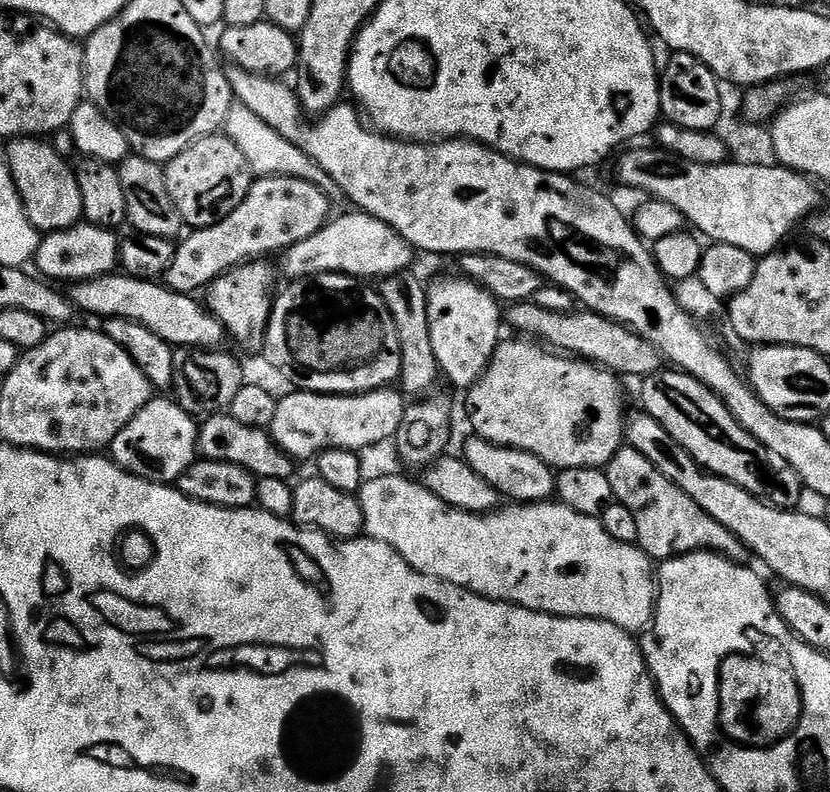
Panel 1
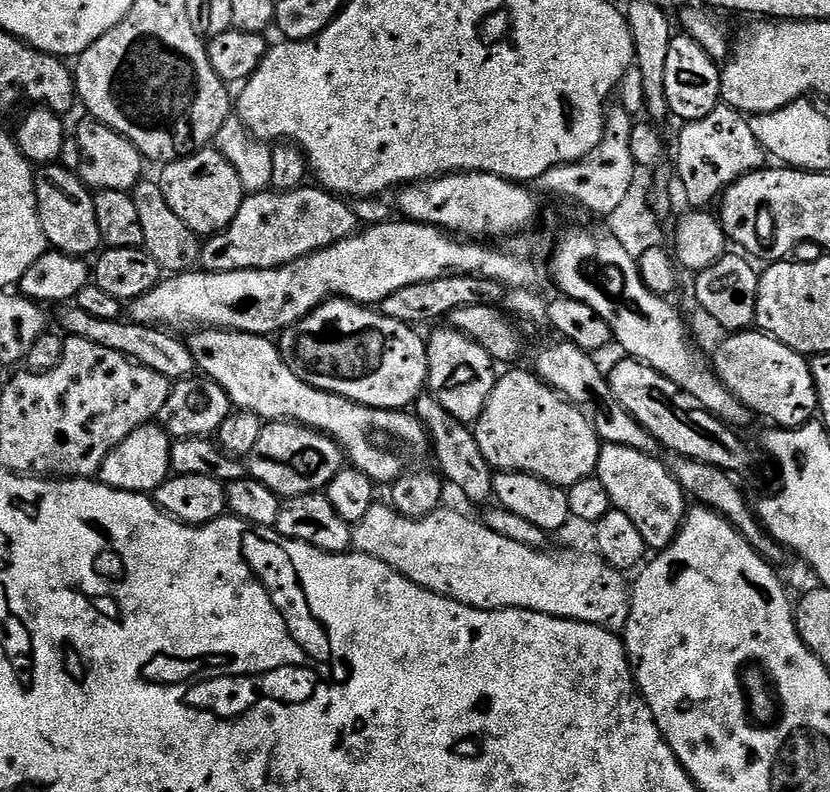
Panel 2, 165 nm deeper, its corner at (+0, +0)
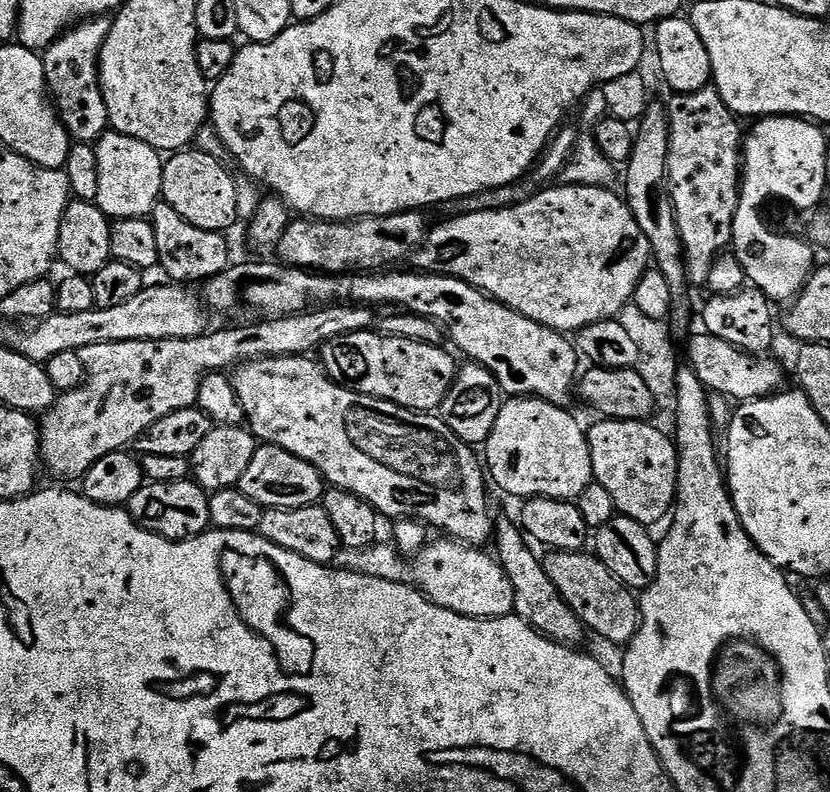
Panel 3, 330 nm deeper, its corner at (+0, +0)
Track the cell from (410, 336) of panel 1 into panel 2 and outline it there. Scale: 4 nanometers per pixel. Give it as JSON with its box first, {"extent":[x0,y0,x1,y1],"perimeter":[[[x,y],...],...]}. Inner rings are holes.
{"extent":[414,394,494,506],"perimeter":[[[422,394],[414,405],[414,415],[428,431],[431,451],[436,451],[436,460],[440,463],[439,471],[449,485],[452,484],[458,491],[474,503],[484,506],[493,499],[492,478],[494,469],[488,465],[486,458],[482,458],[482,450],[478,450],[475,431],[469,425],[458,422],[430,394]]]}

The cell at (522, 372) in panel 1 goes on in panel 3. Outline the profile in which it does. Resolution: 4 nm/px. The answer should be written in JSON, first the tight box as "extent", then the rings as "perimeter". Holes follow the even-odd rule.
{"extent":[482,399,594,501],"perimeter":[[[505,399],[498,414],[498,422],[494,422],[494,430],[488,435],[488,442],[482,448],[491,483],[496,483],[502,491],[509,492],[512,496],[520,496],[519,498],[545,496],[555,500],[575,501],[582,494],[582,490],[586,490],[586,486],[593,483],[594,477],[585,425],[580,425],[570,413],[568,408],[559,408],[557,404],[545,400]]]}

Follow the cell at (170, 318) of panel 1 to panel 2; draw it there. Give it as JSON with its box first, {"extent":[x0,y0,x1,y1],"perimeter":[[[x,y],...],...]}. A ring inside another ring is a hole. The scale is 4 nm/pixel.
{"extent":[186,328,429,486],"perimeter":[[[200,328],[192,334],[186,343],[190,354],[194,354],[197,369],[218,382],[241,413],[252,413],[264,422],[286,420],[323,432],[340,445],[351,467],[362,470],[377,485],[388,486],[399,480],[415,465],[415,460],[423,458],[424,451],[429,451],[428,431],[415,415],[404,410],[371,408],[302,382],[267,336],[232,332],[228,328]]]}

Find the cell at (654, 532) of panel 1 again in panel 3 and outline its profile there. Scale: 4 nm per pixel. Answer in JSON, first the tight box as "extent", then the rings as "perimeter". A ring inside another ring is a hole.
{"extent":[587,419,678,526],"perimeter":[[[597,419],[593,428],[587,429],[590,458],[592,459],[592,475],[595,483],[606,486],[610,498],[614,498],[614,506],[621,516],[628,516],[634,522],[645,526],[653,526],[660,519],[673,511],[676,502],[676,475],[678,460],[676,446],[672,436],[659,433],[652,422],[643,420],[609,420]]]}

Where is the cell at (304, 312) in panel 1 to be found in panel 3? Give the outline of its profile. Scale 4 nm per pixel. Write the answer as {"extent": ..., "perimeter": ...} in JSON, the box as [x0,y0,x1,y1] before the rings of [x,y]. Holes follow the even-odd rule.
{"extent":[318,330,458,413],"perimeter":[[[379,330],[355,332],[334,338],[319,349],[318,360],[328,377],[363,396],[394,402],[411,412],[435,413],[446,398],[458,371],[458,360],[444,346],[419,344],[385,336]]]}

